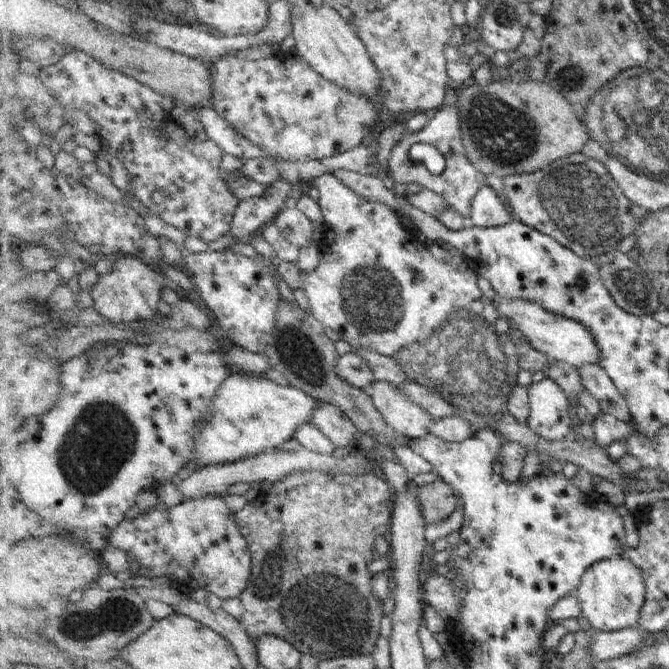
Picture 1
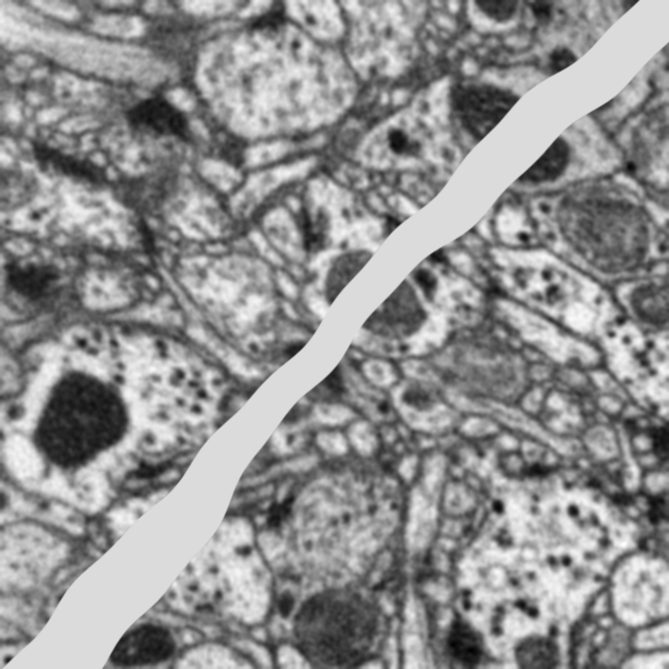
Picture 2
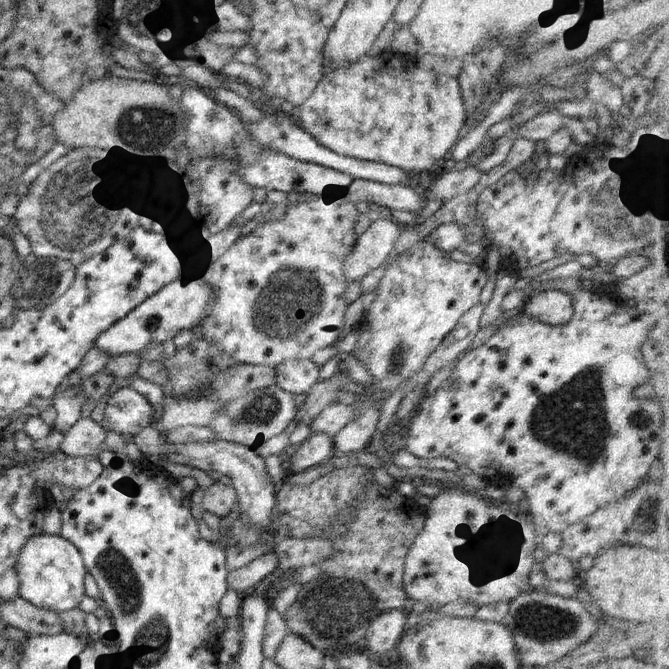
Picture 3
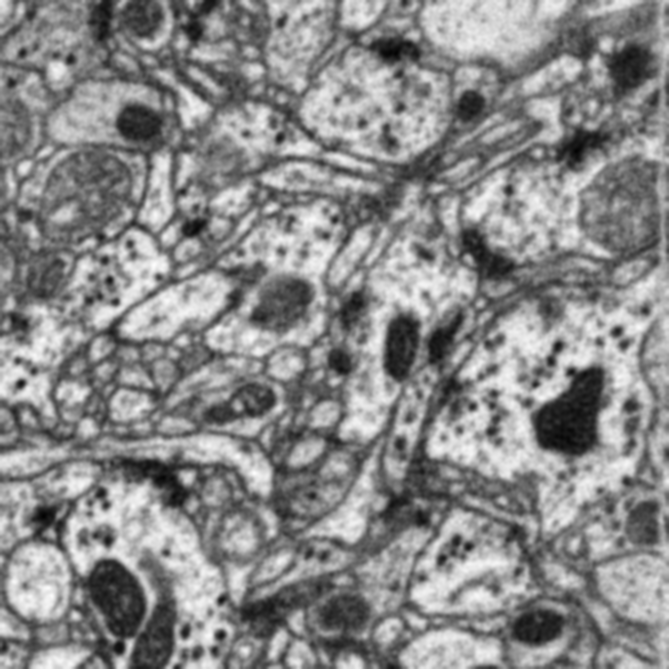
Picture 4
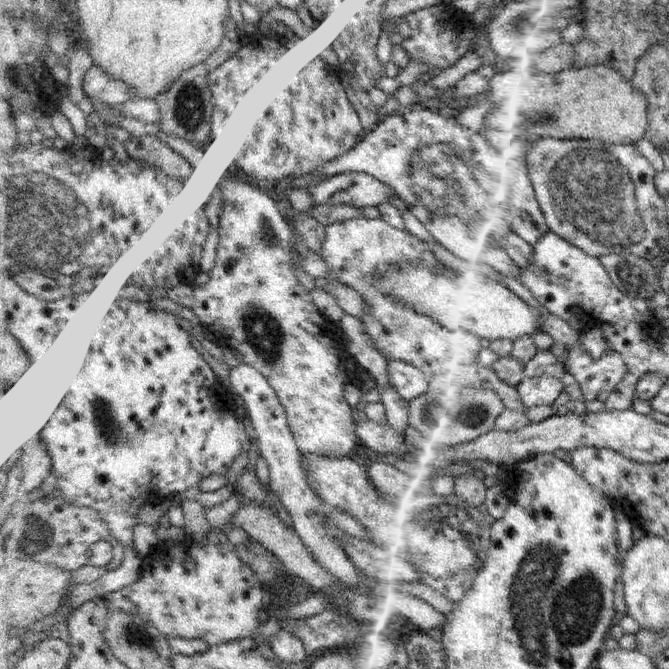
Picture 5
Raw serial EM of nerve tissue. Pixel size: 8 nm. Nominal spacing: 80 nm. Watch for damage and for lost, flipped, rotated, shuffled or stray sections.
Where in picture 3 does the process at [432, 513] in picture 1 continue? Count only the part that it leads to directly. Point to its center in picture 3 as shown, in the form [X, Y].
[218, 499]

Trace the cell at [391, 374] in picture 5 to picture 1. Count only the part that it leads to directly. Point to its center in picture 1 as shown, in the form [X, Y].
[355, 370]

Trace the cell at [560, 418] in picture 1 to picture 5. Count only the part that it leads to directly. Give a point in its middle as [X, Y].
[537, 392]

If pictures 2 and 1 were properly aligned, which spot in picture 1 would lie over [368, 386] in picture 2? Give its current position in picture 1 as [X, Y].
[349, 381]

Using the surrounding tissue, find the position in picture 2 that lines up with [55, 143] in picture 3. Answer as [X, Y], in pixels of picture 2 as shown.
[634, 170]

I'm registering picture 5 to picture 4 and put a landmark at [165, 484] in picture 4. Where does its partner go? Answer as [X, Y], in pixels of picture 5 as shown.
[514, 480]

